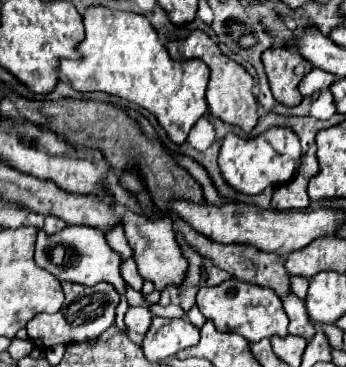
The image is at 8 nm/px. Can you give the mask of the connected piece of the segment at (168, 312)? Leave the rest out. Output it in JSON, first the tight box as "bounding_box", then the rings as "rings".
{"bounding_box":[149,286,186,318],"rings":[[[174,286],[170,287],[174,290],[171,304],[168,306],[161,306],[159,304],[150,304],[149,308],[155,316],[166,318],[184,318],[186,313],[180,308],[178,300],[178,292]]]}

